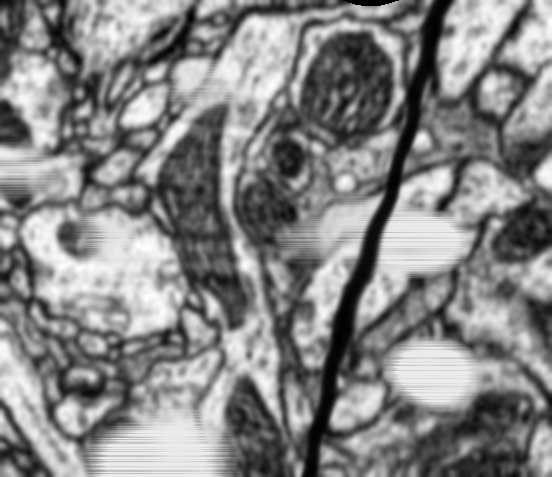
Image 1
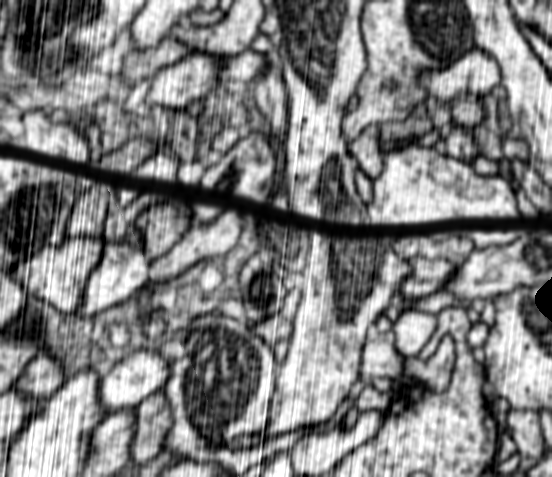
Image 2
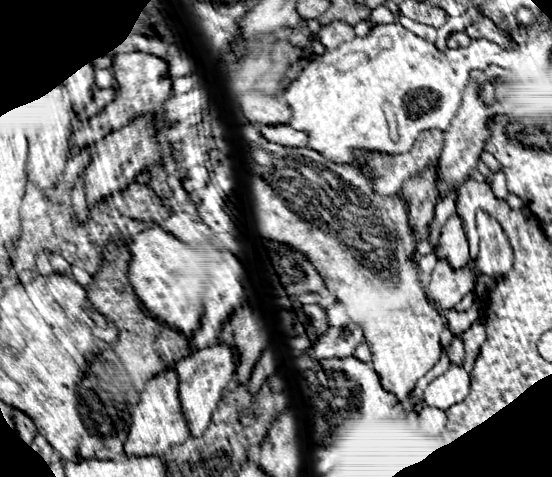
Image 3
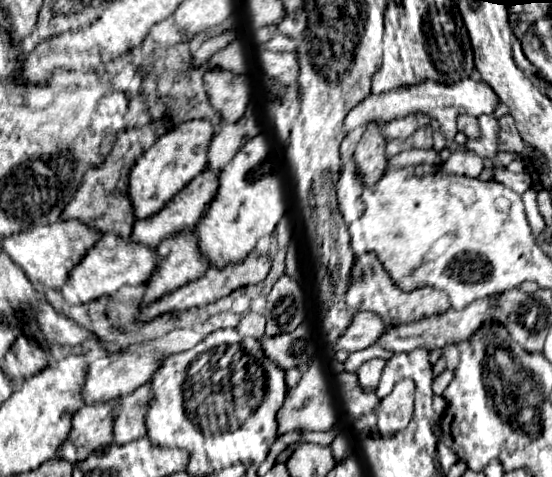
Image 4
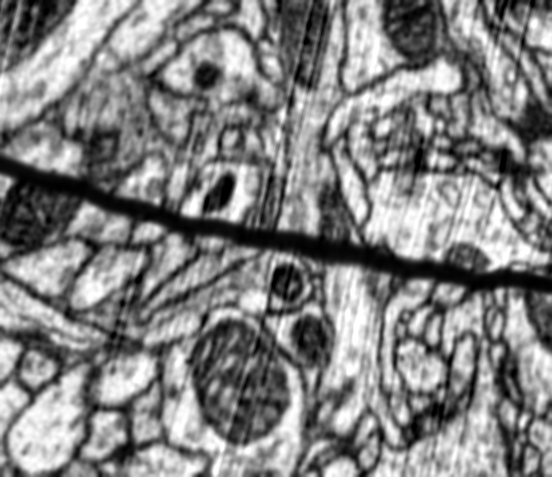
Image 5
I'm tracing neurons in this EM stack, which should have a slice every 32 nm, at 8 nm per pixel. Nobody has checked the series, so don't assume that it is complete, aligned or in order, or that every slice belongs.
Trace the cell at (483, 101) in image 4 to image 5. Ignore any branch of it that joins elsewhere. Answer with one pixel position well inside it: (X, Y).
(404, 89)

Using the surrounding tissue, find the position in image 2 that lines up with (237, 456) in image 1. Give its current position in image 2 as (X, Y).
(328, 19)

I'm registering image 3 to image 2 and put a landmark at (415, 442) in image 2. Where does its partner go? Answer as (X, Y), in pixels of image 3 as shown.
(522, 321)

